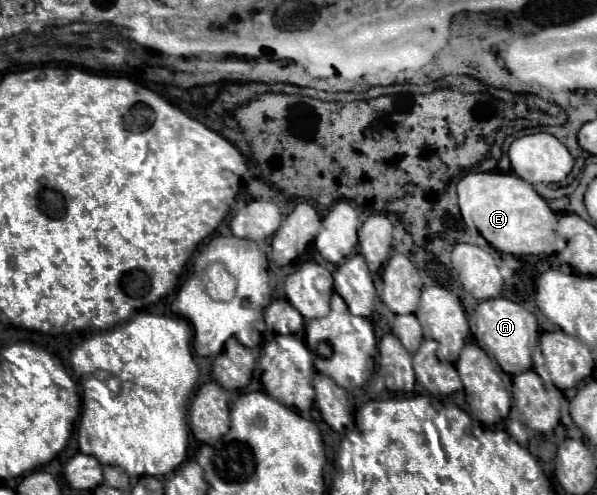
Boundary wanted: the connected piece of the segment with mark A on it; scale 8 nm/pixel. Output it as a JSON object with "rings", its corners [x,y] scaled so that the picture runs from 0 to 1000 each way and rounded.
{"rings":[[[844,600],[834,604],[817,604],[799,616],[792,634],[784,640],[786,659],[792,685],[821,721],[834,729],[841,749],[851,758],[868,758],[884,745],[891,745],[891,721],[888,721],[888,677],[881,661],[881,640],[884,628]]]}

